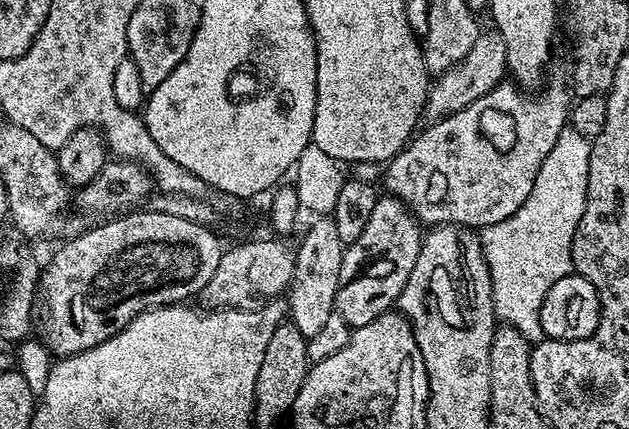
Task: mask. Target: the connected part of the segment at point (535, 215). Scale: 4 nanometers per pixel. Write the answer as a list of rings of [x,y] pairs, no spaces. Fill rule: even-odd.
[[[565,126],[554,150],[534,178],[530,198],[502,222],[479,229],[482,254],[490,270],[496,315],[505,325],[516,328],[530,342],[545,339],[540,321],[542,298],[546,290],[573,271],[572,239],[586,206],[588,159],[592,149],[589,138],[574,127]]]

